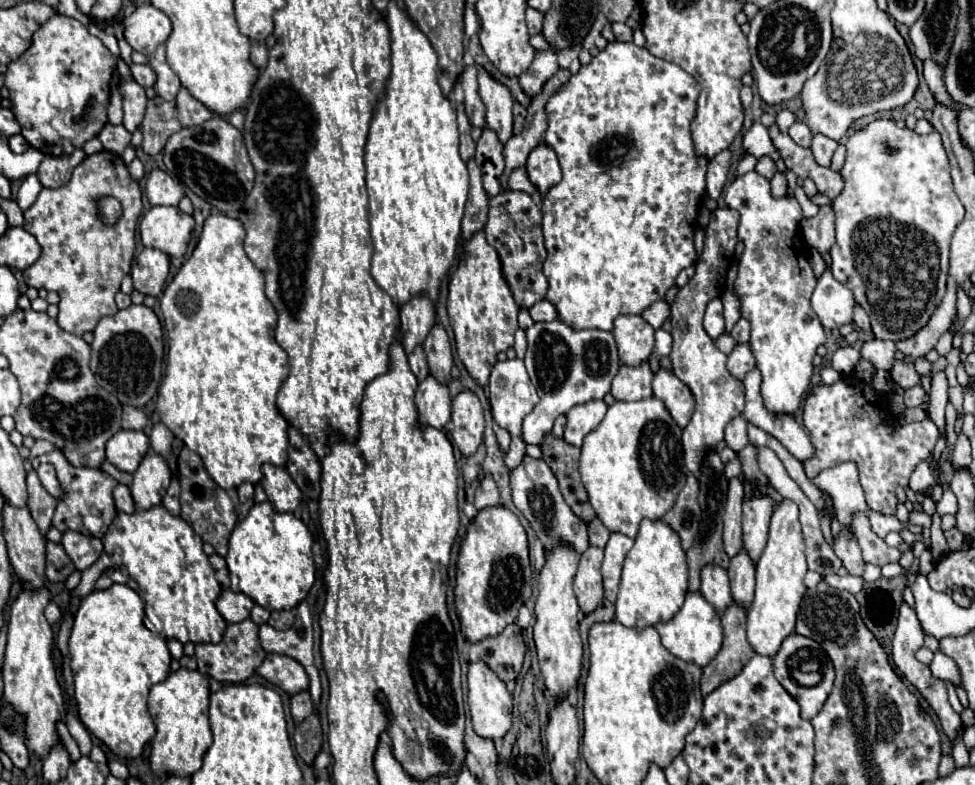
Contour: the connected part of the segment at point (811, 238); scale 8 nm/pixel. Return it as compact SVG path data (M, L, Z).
M822 207L816 217L800 221L800 235L808 247L816 251L830 253L834 239L834 213L832 207Z

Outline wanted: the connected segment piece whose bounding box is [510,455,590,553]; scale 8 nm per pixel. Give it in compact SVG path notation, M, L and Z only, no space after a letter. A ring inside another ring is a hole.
M526 455L522 465L512 471L510 487L512 487L514 505L528 519L530 527L536 531L536 537L542 543L546 553L548 553L548 547L552 547L552 543L560 543L560 539L564 539L564 543L572 543L572 547L576 547L576 551L580 551L580 553L584 553L590 547L584 521L578 519L570 511L570 507L564 503L564 497L558 489L558 481L556 481L552 469L542 459L532 459Z

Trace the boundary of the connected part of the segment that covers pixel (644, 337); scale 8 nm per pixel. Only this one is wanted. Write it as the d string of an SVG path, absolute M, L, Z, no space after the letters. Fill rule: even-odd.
M620 315L614 321L614 339L622 365L638 367L650 357L654 347L654 329L638 315Z

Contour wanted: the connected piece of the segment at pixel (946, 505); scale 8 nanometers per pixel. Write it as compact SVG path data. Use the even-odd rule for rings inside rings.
M944 491L944 495L942 495L942 499L940 499L940 503L938 503L936 509L938 509L940 515L946 515L946 513L956 515L958 513L958 503L956 503L954 493L952 491Z

